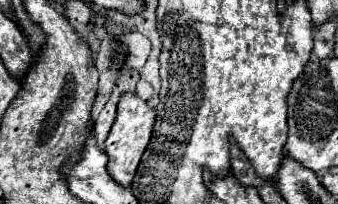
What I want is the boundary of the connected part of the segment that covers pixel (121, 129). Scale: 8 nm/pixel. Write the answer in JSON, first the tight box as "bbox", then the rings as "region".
{"bbox":[104,93,156,187],"region":[[[124,93],[122,95],[122,99],[118,103],[116,121],[110,129],[110,135],[108,135],[106,143],[104,143],[104,151],[108,155],[108,173],[122,187],[130,187],[130,183],[134,179],[134,173],[136,173],[136,169],[140,165],[140,159],[142,159],[142,153],[150,143],[154,121],[156,121],[156,113],[146,105],[146,101],[142,101],[134,93]]]}

